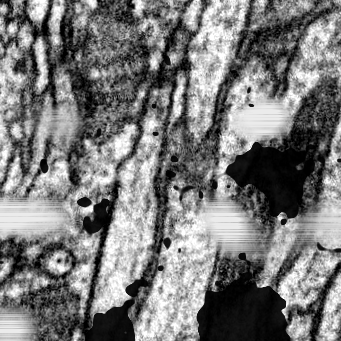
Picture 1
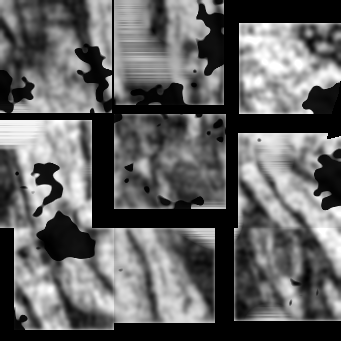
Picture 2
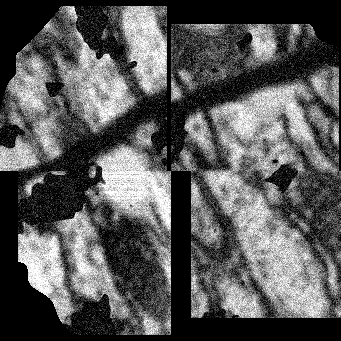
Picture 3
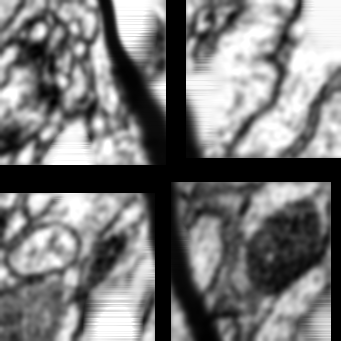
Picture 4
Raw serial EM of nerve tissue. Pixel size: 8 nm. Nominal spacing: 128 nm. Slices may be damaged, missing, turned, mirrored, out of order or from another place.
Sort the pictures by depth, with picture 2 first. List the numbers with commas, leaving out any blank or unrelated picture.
2, 1, 3, 4

